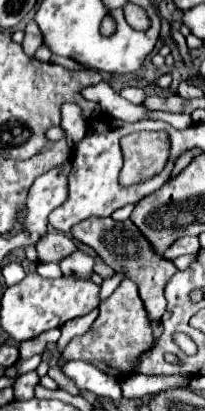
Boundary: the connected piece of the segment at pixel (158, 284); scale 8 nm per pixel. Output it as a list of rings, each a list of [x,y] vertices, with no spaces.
[[[93,217],[93,219],[85,219],[85,221],[77,223],[71,229],[71,233],[77,241],[83,241],[85,245],[93,247],[97,251],[97,255],[115,273],[123,273],[127,279],[133,279],[133,283],[137,283],[139,295],[145,303],[145,309],[147,309],[151,321],[159,321],[163,317],[163,313],[167,309],[163,289],[165,289],[167,281],[173,277],[173,273],[177,273],[177,267],[173,265],[173,261],[169,261],[163,255],[153,251],[153,245],[145,239],[145,235],[141,235],[141,231],[135,227],[135,223],[131,219],[115,221],[111,217]]]

